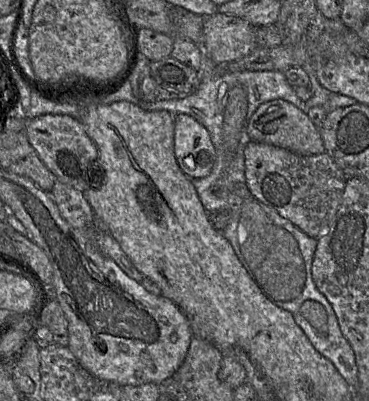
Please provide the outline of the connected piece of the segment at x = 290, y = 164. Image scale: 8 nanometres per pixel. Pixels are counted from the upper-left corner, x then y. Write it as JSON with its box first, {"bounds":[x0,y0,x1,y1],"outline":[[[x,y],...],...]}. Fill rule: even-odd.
{"bounds":[244,140,346,238],"outline":[[[251,140],[244,149],[244,160],[246,185],[257,201],[275,209],[312,238],[324,233],[340,206],[346,185],[343,172],[327,153],[302,156]]]}

